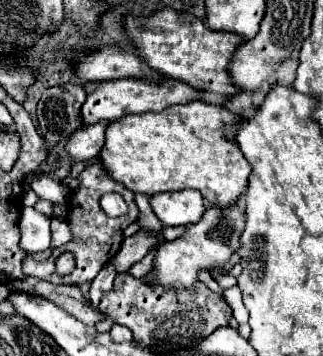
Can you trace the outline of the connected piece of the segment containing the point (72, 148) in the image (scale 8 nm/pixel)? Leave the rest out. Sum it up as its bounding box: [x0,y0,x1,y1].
[66,123,110,163]

